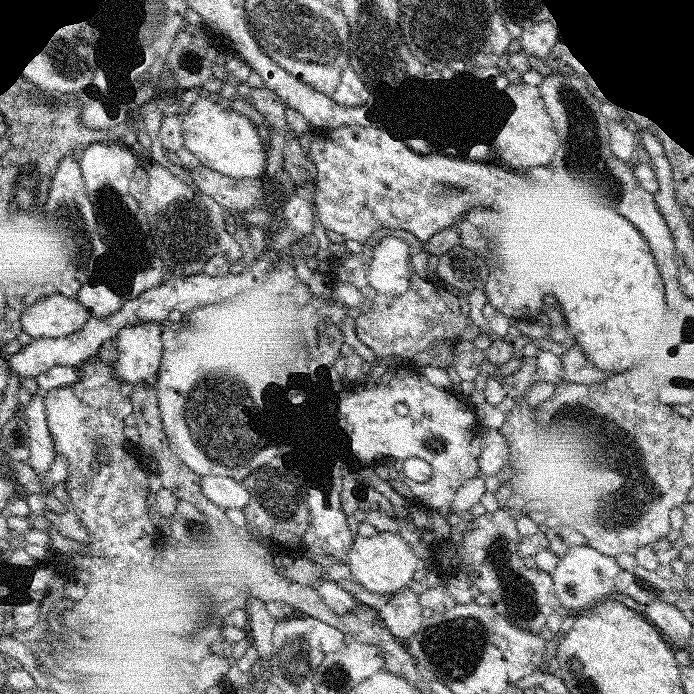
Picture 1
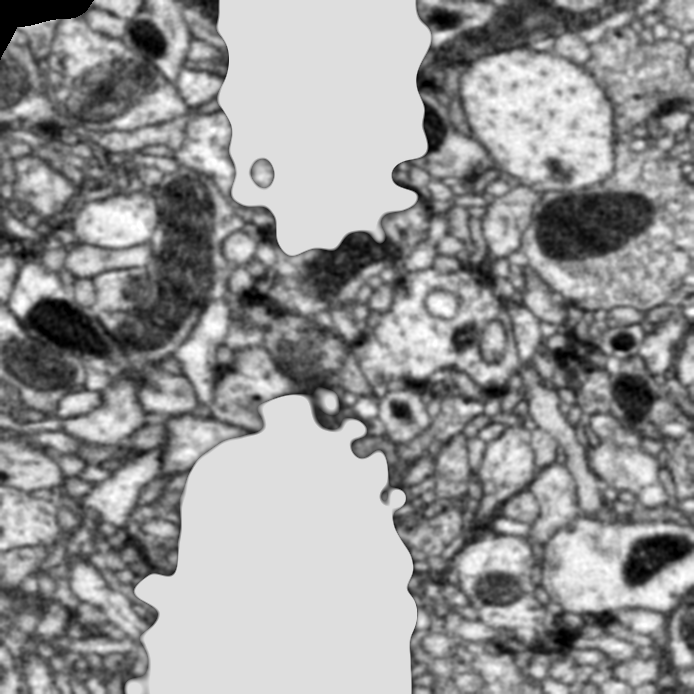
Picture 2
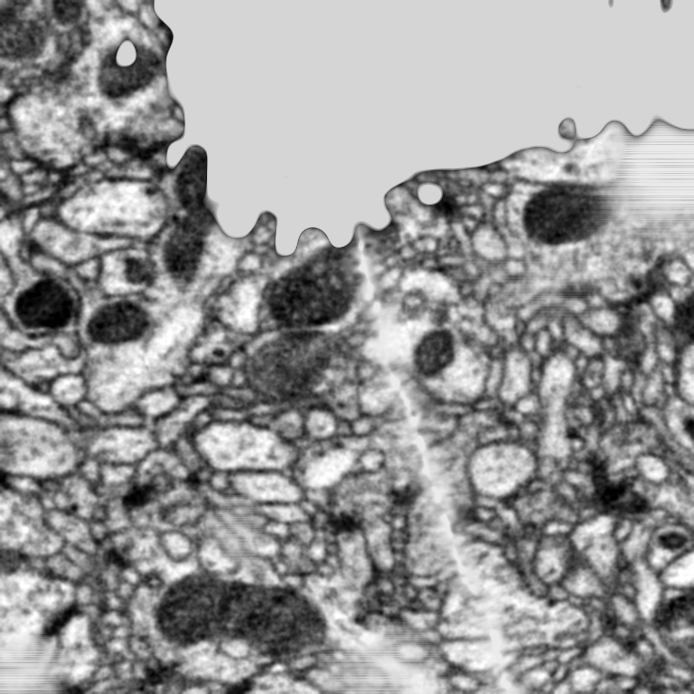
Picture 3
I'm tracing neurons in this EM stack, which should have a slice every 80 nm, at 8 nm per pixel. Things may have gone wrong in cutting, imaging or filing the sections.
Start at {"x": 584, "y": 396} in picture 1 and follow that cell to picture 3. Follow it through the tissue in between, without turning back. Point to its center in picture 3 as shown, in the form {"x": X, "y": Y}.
{"x": 609, "y": 239}

